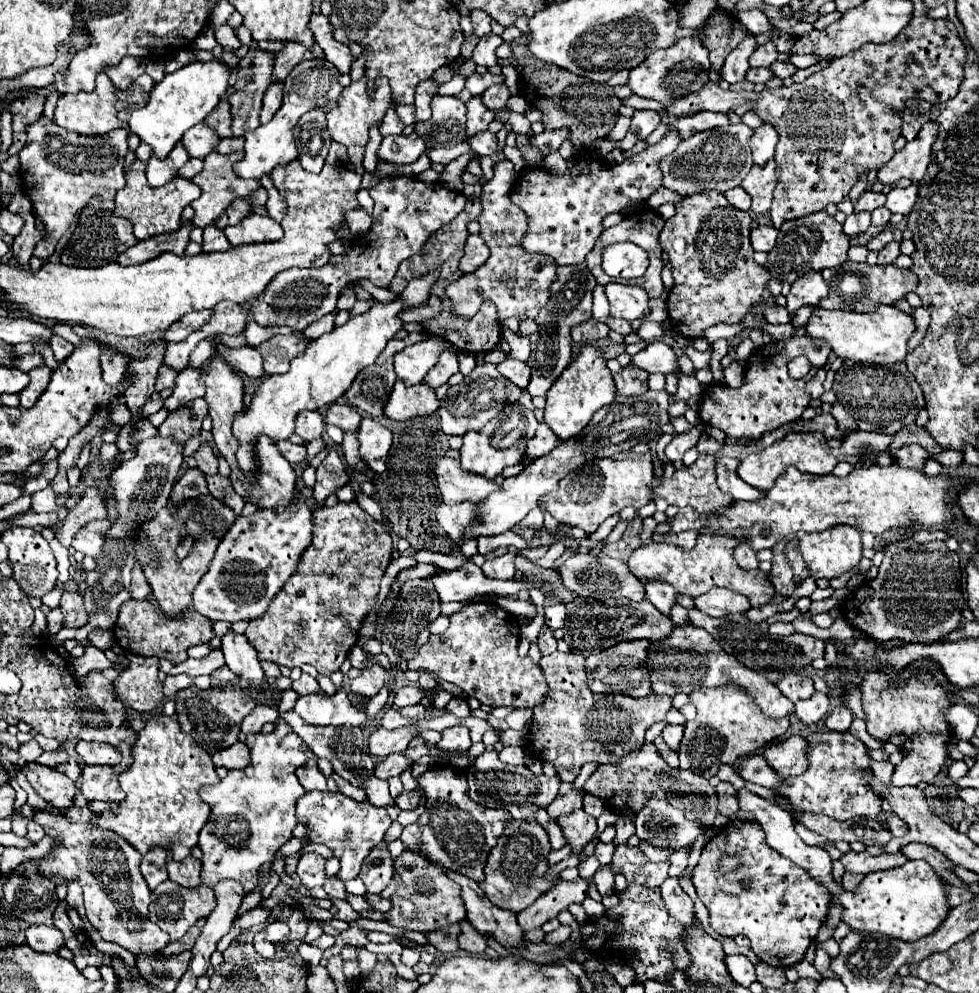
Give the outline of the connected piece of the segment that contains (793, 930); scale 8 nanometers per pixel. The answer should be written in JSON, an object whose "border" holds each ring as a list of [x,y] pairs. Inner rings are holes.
{"border":[[[731,821],[717,831],[717,835],[703,847],[693,871],[693,885],[699,899],[709,909],[711,927],[719,935],[735,937],[743,933],[763,963],[787,969],[805,957],[819,927],[825,923],[829,895],[827,889],[819,887],[819,883],[815,883],[801,867],[771,849],[765,843],[765,835],[745,835],[745,827],[749,829],[755,825]],[[725,841],[731,841],[727,853],[739,859],[737,869],[729,873],[719,871],[719,859],[725,855]],[[739,843],[745,843],[745,853],[741,853]]]}

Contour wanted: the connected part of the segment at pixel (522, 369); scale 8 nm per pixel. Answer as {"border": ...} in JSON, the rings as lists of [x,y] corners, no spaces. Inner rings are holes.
{"border":[[[505,359],[503,363],[497,365],[497,371],[517,387],[527,387],[529,375],[531,375],[531,369],[527,367],[527,363],[515,361],[515,359]]]}

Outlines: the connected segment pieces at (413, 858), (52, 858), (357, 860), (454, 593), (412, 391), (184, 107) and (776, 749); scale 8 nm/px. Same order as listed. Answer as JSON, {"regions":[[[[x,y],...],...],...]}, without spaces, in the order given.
{"regions":[[[[403,851],[395,861],[395,873],[401,879],[395,893],[391,895],[391,909],[385,913],[385,921],[405,931],[441,931],[451,923],[465,919],[465,905],[461,899],[461,887],[451,881],[435,863],[427,863],[423,855]]],[[[37,809],[33,821],[39,823],[53,839],[53,847],[45,857],[27,859],[35,863],[37,873],[57,883],[79,881],[85,893],[87,919],[105,941],[117,943],[133,955],[157,953],[169,939],[155,923],[147,919],[149,887],[139,871],[141,855],[119,835],[87,823],[69,823],[65,815],[57,817],[47,809]]],[[[309,791],[297,803],[297,823],[307,829],[311,843],[323,843],[333,849],[335,857],[341,861],[337,877],[341,881],[347,881],[359,875],[361,863],[365,861],[369,851],[383,841],[385,831],[391,827],[391,817],[383,807],[373,807],[371,803],[357,803],[343,793]]],[[[467,561],[465,565],[461,565],[455,571],[443,571],[443,575],[431,577],[431,583],[443,603],[467,601],[477,595],[489,595],[489,593],[513,597],[525,587],[525,579],[521,579],[521,581],[517,581],[517,579],[509,579],[509,581],[487,579],[483,575],[483,571],[473,561]]],[[[397,379],[383,413],[393,421],[409,421],[413,417],[433,415],[437,409],[439,399],[435,397],[435,391],[431,391],[431,387],[427,387],[425,383],[403,387],[403,383],[399,383]]],[[[219,61],[209,63],[191,63],[175,73],[167,73],[149,93],[149,101],[143,109],[121,111],[119,119],[129,125],[129,131],[135,133],[143,143],[153,149],[157,159],[165,159],[175,143],[183,137],[187,129],[201,123],[221,101],[229,87],[229,69]]],[[[793,735],[777,745],[767,747],[763,751],[763,757],[783,779],[801,775],[803,771],[807,771],[807,739]]]]}

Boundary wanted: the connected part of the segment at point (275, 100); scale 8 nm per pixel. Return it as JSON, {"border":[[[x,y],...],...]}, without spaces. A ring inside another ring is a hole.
{"border":[[[279,83],[269,85],[269,89],[265,91],[265,97],[263,97],[261,123],[271,121],[271,119],[273,119],[273,115],[279,111],[279,107],[281,107],[281,93],[283,93],[283,85],[279,85]]]}

